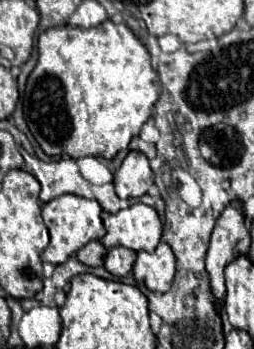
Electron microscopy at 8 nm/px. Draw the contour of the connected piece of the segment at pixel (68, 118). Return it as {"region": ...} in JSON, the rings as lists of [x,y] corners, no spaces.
{"region":[[[111,19],[103,21],[101,25],[97,27],[89,27],[89,29],[83,29],[83,27],[69,27],[69,25],[63,25],[63,27],[51,27],[47,31],[43,31],[39,35],[39,41],[37,41],[37,49],[39,49],[39,57],[37,57],[37,65],[35,69],[31,71],[29,79],[27,79],[27,89],[25,89],[25,97],[23,97],[23,111],[25,111],[25,121],[33,133],[33,137],[37,139],[37,143],[41,145],[41,149],[51,155],[51,157],[73,157],[73,159],[81,159],[81,157],[87,157],[87,155],[93,155],[93,157],[103,157],[103,159],[113,159],[121,149],[127,149],[129,141],[141,131],[143,123],[153,115],[153,105],[155,101],[159,99],[161,95],[161,83],[159,83],[159,77],[157,73],[151,69],[151,61],[149,61],[149,53],[145,49],[145,45],[131,33],[131,29],[121,23],[113,23]]]}

